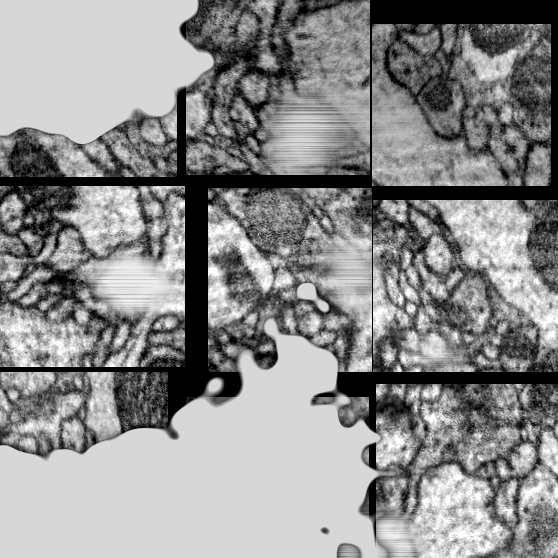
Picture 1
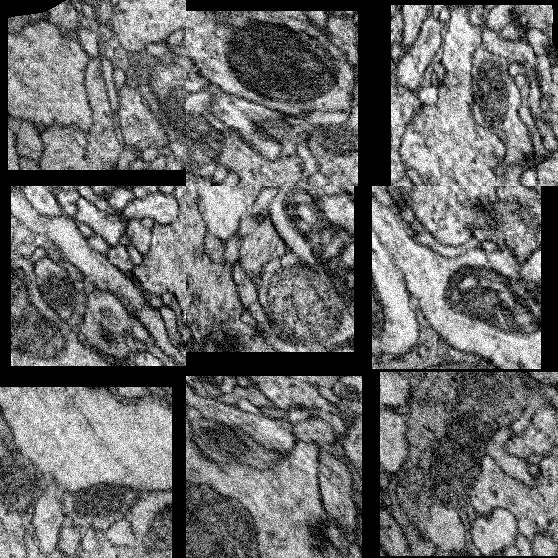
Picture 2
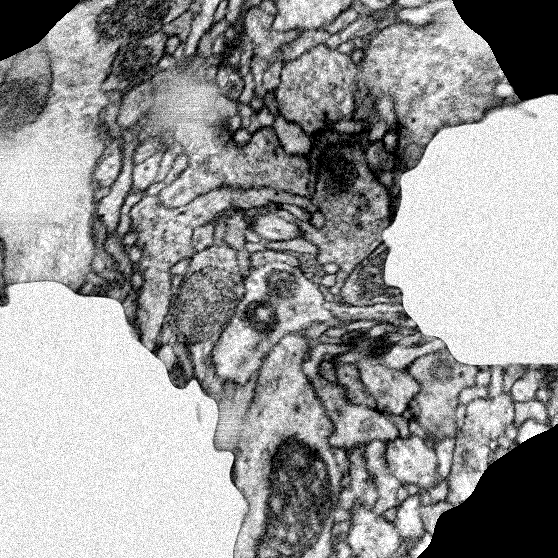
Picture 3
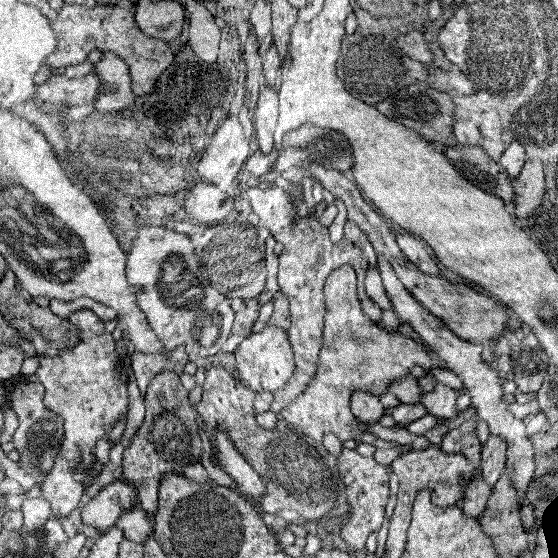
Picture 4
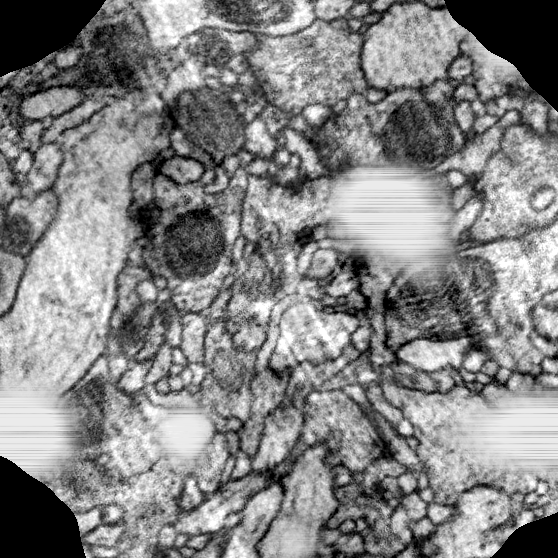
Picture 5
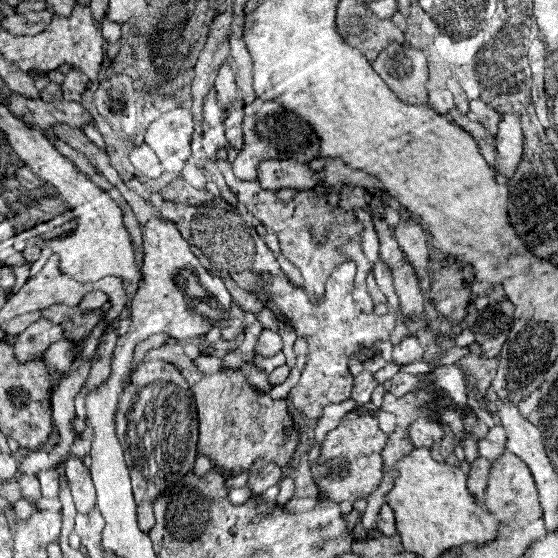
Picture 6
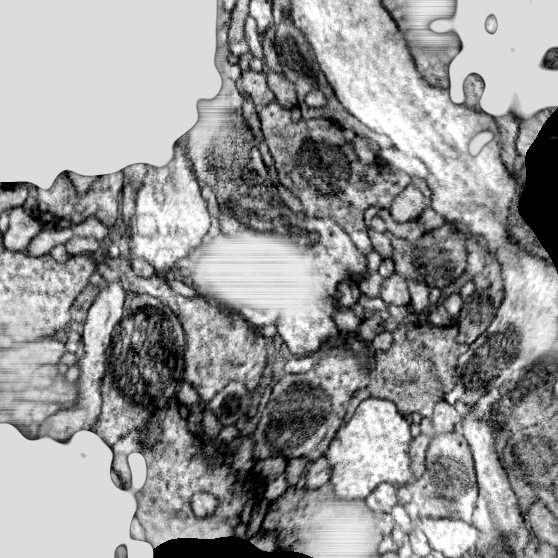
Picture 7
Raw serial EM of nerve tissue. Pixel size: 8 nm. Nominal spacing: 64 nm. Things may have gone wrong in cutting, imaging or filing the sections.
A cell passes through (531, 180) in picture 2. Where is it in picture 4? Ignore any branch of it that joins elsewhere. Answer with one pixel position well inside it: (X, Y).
(30, 367)

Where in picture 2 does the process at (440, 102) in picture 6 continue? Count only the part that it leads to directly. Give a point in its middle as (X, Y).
(120, 533)

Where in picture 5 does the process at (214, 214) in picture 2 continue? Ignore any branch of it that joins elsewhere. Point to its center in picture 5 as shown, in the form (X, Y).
(324, 260)

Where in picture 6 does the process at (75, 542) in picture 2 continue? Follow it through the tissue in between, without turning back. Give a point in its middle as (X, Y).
(487, 115)

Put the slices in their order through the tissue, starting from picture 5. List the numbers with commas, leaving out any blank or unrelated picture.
5, 7, 1, 6, 3, 4, 2

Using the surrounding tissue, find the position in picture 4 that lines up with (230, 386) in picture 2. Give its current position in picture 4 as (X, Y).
(312, 203)

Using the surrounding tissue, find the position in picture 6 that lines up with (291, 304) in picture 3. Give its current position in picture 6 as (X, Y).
(181, 305)

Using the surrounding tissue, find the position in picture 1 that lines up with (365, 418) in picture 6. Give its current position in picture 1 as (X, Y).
(396, 424)

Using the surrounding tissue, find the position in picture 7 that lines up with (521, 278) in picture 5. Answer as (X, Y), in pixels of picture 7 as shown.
(113, 427)

